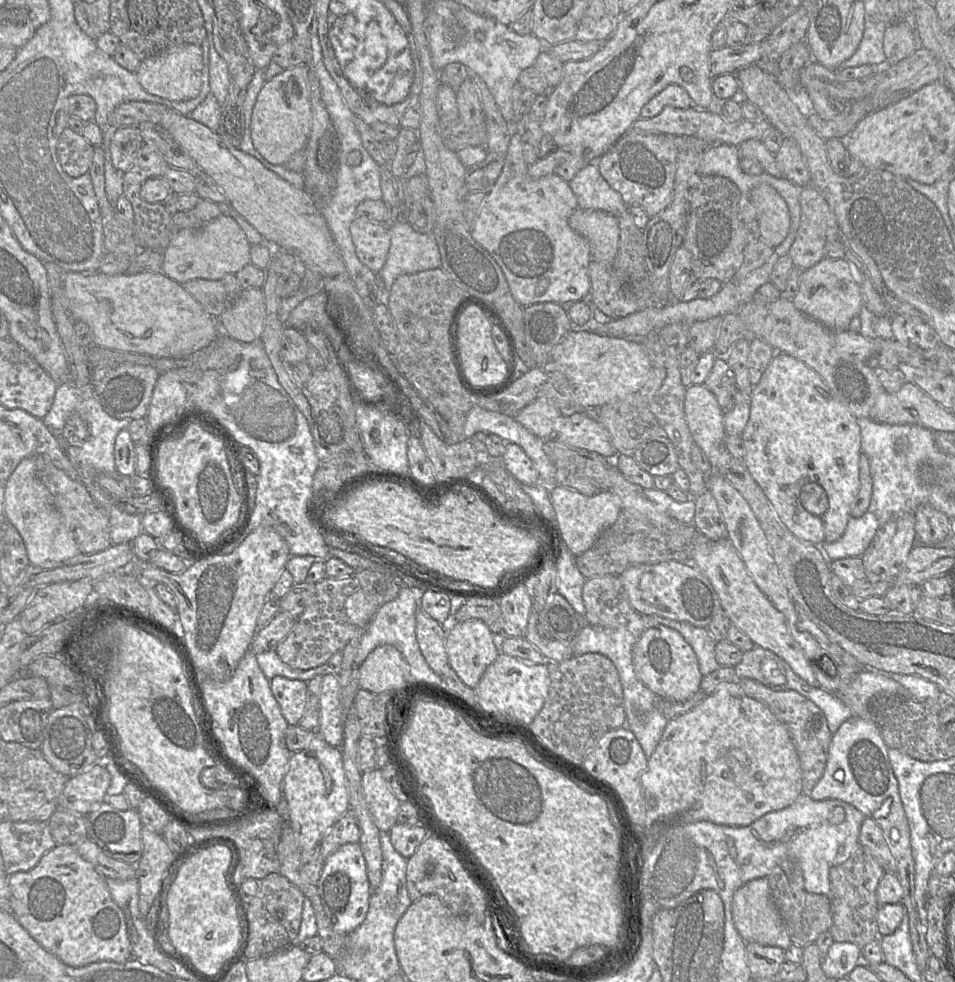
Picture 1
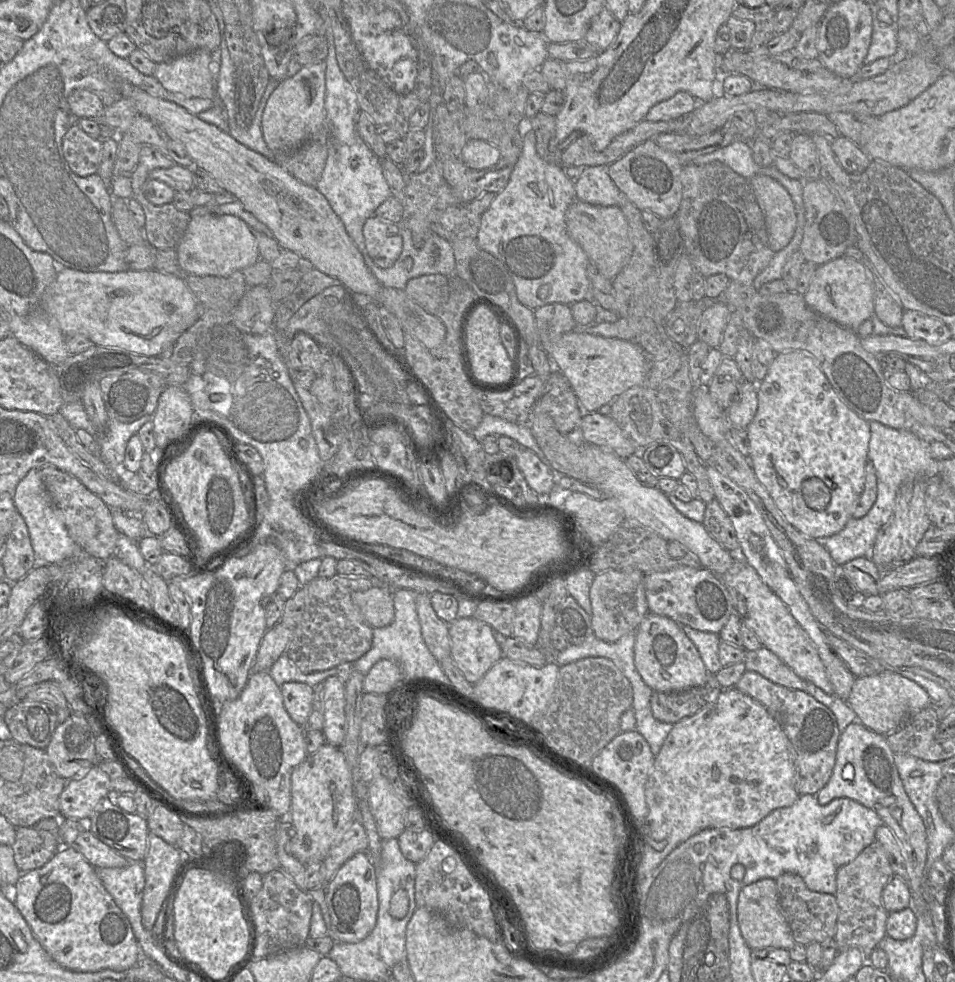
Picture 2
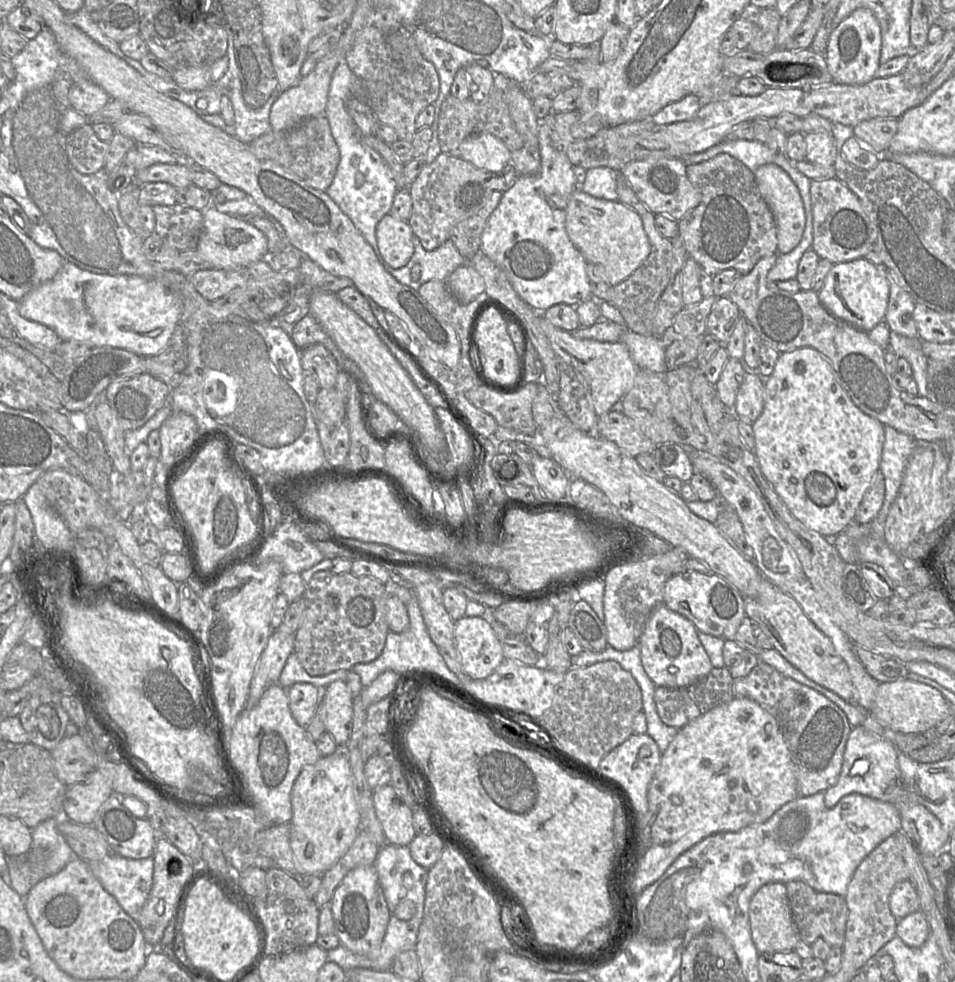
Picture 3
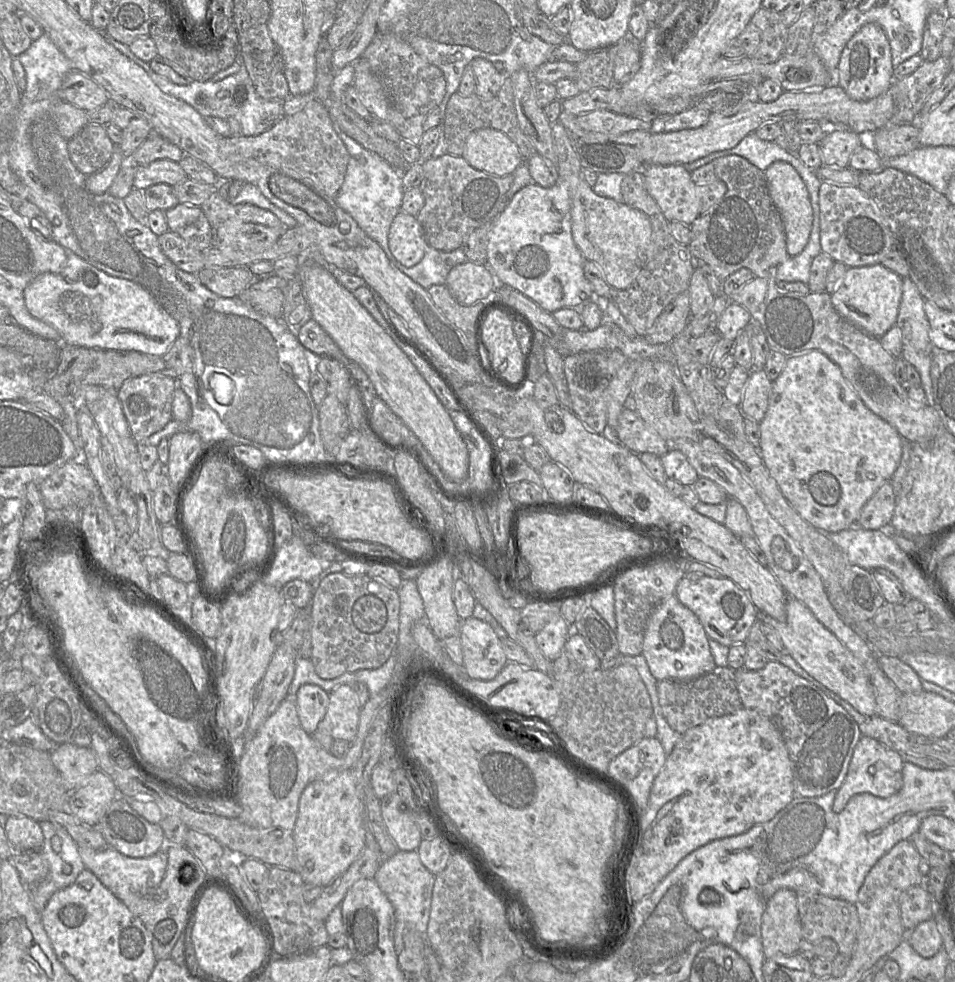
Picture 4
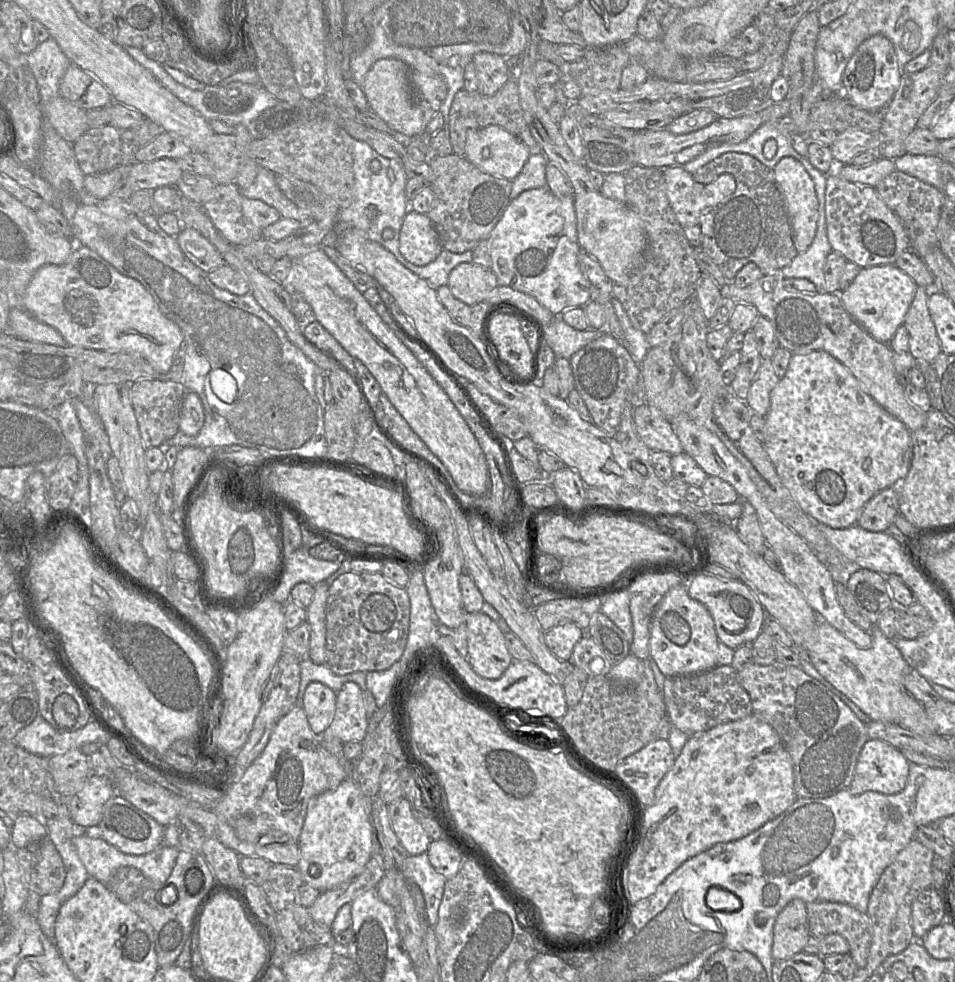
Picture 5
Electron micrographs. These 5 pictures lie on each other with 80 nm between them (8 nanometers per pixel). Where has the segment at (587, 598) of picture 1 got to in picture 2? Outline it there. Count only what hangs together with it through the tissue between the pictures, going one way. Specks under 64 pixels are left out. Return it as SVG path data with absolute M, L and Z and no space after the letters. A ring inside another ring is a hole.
M608 570L596 574L589 592L592 608L591 623L596 638L606 642L616 642L622 636L636 632L649 613L644 578L645 574L640 571Z

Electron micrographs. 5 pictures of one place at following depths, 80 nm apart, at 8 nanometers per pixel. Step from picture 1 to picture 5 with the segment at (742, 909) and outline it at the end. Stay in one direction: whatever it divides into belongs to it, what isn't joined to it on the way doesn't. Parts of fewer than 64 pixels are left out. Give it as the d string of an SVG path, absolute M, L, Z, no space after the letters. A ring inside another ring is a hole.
M794 899L782 909L775 920L772 945L774 959L777 961L787 960L797 953L803 952L810 937L812 936L809 932L806 903L801 899Z

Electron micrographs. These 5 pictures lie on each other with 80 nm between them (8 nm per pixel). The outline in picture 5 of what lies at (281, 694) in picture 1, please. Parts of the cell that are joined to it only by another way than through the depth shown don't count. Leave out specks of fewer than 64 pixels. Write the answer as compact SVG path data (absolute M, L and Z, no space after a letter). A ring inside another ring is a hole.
M321 682L310 683L304 693L302 708L314 734L323 734L331 724L337 693Z

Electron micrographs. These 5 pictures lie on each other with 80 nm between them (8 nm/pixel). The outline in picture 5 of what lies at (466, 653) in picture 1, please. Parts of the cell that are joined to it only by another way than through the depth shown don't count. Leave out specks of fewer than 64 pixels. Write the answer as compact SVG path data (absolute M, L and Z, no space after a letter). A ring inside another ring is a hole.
M479 611L467 614L466 628L472 669L486 679L500 678L514 660L496 622Z

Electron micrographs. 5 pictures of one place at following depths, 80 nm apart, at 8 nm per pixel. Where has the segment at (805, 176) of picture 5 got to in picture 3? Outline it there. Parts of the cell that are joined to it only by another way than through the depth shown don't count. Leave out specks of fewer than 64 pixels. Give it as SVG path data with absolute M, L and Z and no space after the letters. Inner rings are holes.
M774 163L765 164L755 171L759 192L771 209L777 226L778 254L791 252L801 241L806 215L799 190L788 173Z

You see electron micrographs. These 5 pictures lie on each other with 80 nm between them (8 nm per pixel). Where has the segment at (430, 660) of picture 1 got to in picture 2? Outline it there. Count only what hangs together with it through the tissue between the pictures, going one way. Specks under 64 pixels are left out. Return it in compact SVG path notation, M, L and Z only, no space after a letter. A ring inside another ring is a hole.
M416 593L416 609L424 642L440 663L450 655L449 624L436 614L430 595Z

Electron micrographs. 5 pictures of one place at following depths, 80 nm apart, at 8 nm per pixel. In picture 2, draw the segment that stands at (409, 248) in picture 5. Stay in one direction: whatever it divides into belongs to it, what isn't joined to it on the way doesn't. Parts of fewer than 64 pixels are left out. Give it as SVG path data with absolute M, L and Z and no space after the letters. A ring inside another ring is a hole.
M371 216L362 232L365 251L372 262L379 268L392 267L402 252L401 225Z

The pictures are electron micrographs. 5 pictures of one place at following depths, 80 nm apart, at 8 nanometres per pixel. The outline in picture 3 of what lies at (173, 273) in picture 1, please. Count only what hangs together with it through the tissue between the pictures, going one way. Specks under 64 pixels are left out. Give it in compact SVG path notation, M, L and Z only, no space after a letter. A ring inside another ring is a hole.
M213 206L203 211L203 224L195 249L202 269L233 270L248 267L269 256L266 236L243 218L218 212Z

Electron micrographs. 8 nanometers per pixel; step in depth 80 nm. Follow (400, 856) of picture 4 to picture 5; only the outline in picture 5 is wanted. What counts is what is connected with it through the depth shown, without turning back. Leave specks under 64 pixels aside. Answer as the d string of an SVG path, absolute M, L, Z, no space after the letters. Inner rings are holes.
M423 853L409 855L400 867L387 870L376 890L382 901L392 908L398 908L403 896L411 895L407 884L416 884L424 897L428 923L435 927L446 881L433 868L427 853Z

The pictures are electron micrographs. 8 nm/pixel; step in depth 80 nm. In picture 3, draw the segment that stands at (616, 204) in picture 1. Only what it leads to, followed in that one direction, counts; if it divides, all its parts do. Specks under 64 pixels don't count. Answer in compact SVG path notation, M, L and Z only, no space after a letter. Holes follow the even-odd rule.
M608 167L590 168L586 171L586 178L580 189L599 199L609 201L618 200L617 180L620 173Z

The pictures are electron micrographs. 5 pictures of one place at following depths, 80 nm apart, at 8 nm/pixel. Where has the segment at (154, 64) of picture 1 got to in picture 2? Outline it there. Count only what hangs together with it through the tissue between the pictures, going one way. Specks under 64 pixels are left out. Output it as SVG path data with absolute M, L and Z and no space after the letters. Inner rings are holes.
M198 49L168 62L158 63L153 76L168 91L187 98L214 99L209 64L210 50Z

